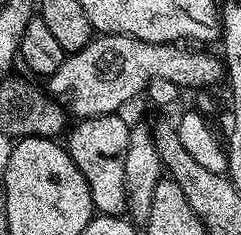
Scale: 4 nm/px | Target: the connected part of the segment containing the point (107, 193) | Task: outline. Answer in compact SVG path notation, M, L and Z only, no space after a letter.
M109 113L105 117L86 117L76 122L77 126L68 134L67 148L75 167L87 179L87 187L91 191L93 208L98 214L106 217L120 217L127 210L127 183L123 183L123 159L127 151L127 139L129 138L130 122L125 122L121 115Z

